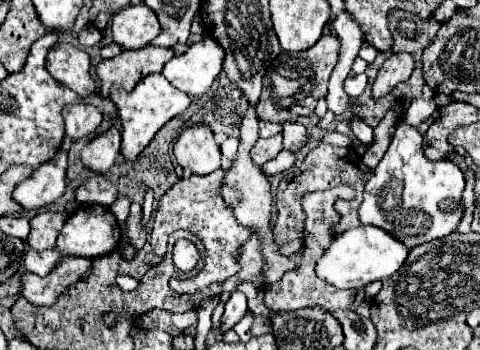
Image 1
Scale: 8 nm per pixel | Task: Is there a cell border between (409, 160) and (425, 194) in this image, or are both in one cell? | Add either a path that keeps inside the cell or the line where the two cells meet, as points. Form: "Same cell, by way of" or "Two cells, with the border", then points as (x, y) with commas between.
Same cell, by way of (411, 177)

